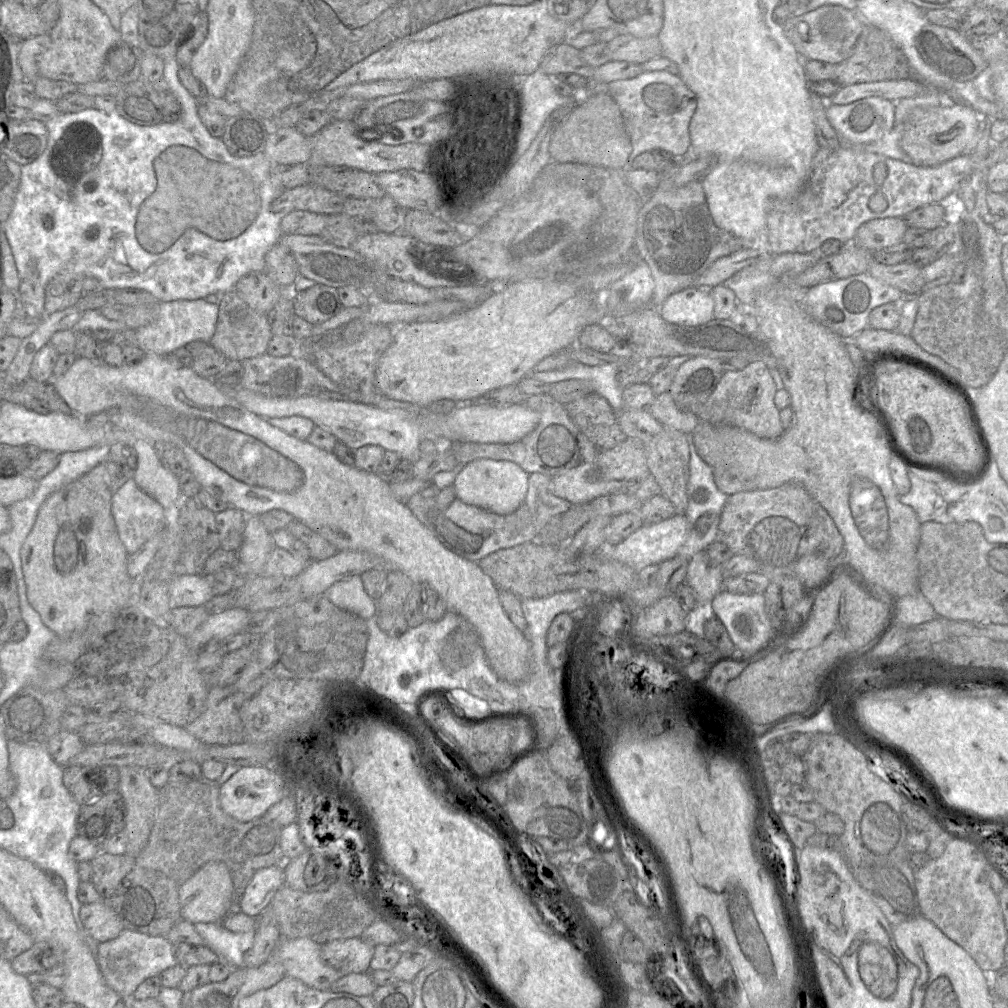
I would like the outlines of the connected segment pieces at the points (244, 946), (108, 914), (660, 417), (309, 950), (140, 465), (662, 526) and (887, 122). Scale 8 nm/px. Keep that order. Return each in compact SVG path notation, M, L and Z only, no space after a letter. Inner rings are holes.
M196 923L196 931L204 940L204 945L212 949L219 957L235 968L246 968L243 965L244 954L254 943L255 931L232 932L221 923Z
M105 900L82 904L80 919L87 932L98 943L118 937L125 929L119 916Z
M669 391L657 396L649 406L648 412L663 426L671 427L688 435L699 422L696 414L681 409Z
M309 938L282 939L277 946L277 959L283 964L285 974L306 985L328 991L331 985L343 974L326 964L321 957L321 945Z
M136 439L133 447L137 453L137 465L132 478L136 485L151 495L165 509L181 502L178 478L160 462L153 444Z
M675 513L672 517L661 522L652 524L645 523L617 545L605 543L605 550L603 553L597 553L597 555L611 557L613 560L634 569L639 569L652 564L660 565L664 561L678 554L678 550L687 539L688 532L689 522L686 514Z
M866 97L846 105L825 104L828 121L845 143L870 143L894 126L895 102Z

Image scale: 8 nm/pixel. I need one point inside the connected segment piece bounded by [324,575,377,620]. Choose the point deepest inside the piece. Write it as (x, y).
(349, 594)

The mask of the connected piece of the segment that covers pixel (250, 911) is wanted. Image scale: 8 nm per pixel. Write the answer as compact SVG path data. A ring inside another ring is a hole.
M284 864L258 870L239 901L239 911L255 918L259 917L284 885Z

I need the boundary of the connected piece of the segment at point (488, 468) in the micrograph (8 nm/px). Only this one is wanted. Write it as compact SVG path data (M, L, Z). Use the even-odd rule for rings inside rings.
M477 459L459 467L453 487L456 498L489 512L508 515L523 503L529 474L518 464L506 460Z

